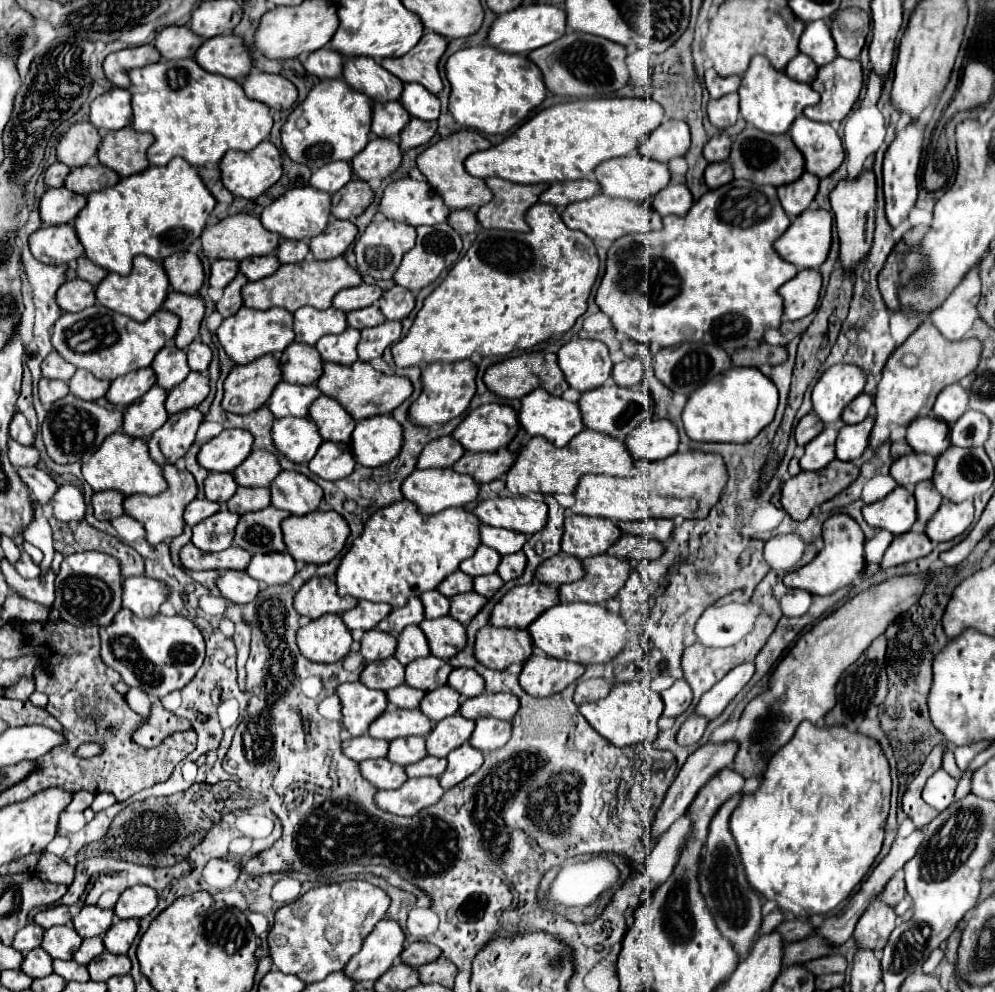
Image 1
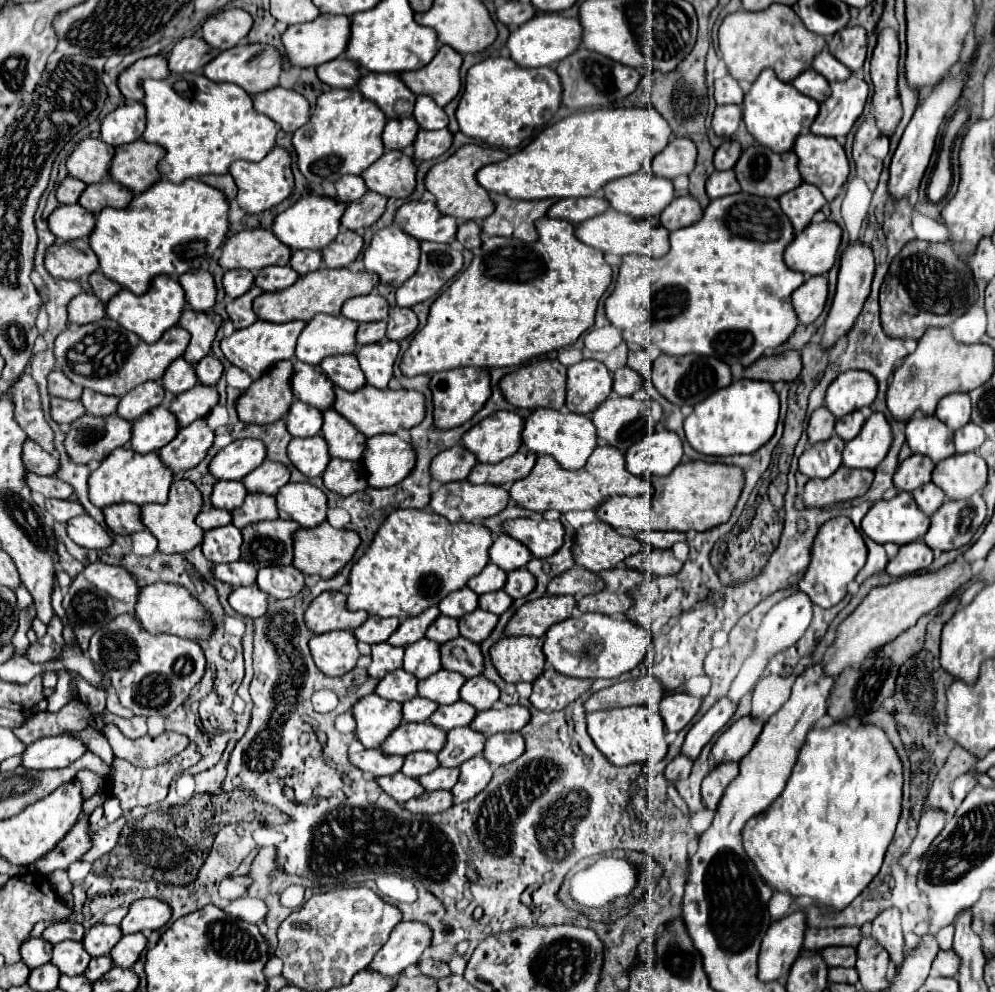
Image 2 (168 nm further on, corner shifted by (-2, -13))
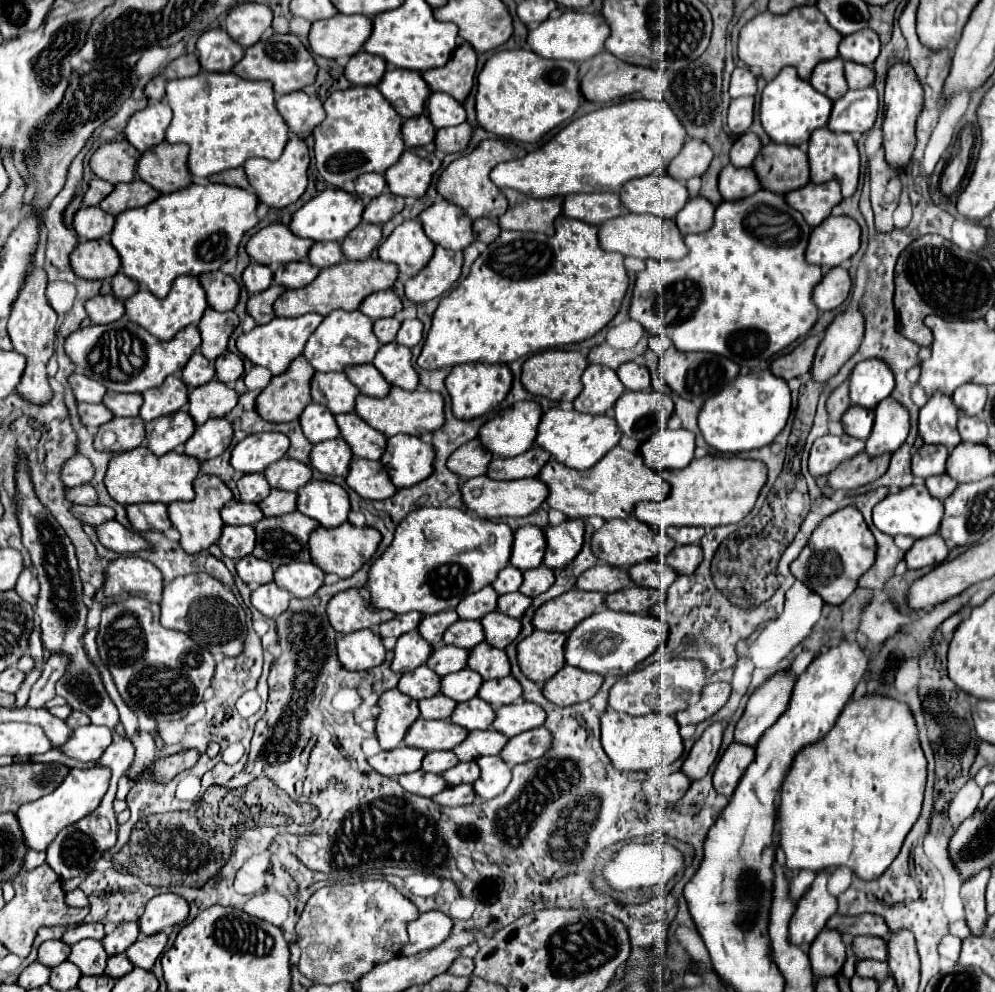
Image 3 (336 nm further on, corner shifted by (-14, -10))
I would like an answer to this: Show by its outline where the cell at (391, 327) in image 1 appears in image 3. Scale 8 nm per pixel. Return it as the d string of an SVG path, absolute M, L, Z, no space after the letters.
M386 343L374 357L374 365L384 375L390 385L396 385L406 391L414 391L418 387L418 373L412 367L412 353L408 347L400 343Z

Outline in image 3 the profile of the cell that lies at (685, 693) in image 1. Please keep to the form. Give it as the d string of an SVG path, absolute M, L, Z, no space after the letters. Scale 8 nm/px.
M710 683L702 689L700 701L692 703L688 709L676 713L676 721L680 725L696 725L708 717L712 717L730 697L730 683Z

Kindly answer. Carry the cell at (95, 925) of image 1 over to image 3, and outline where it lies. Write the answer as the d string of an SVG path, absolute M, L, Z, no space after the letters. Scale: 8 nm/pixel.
M136 921L120 923L110 935L106 935L102 939L102 945L108 955L118 955L118 953L124 953L138 939L138 933L140 933L140 929L138 929Z

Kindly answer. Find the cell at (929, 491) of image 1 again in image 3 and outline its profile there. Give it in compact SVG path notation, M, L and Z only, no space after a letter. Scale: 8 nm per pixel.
M944 473L944 475L936 475L936 477L928 479L928 481L926 481L926 487L928 487L928 491L930 491L932 497L944 501L946 497L952 495L952 491L958 487L958 483L956 483L950 475Z

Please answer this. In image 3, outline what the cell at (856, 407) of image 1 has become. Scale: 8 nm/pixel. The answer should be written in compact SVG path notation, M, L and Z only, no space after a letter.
M850 407L842 417L844 433L856 439L868 439L874 423L874 411L868 411L864 407Z

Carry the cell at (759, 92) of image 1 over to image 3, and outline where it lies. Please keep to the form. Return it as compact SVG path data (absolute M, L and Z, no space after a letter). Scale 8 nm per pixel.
M784 67L762 91L760 101L760 121L764 131L774 143L786 143L800 147L810 139L814 129L826 127L832 111L832 101L818 93L808 81L800 79L794 67Z

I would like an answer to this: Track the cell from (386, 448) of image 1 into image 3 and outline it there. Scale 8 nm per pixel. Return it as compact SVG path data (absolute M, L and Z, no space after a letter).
M394 435L388 439L386 451L380 459L392 483L402 489L420 483L432 473L434 447L414 435Z

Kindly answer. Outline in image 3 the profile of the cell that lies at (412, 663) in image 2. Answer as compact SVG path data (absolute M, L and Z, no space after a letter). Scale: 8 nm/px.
M440 645L430 653L426 665L434 673L444 677L448 673L456 673L456 671L464 669L466 667L466 659L468 659L468 651L464 651L460 647L452 647L452 645Z

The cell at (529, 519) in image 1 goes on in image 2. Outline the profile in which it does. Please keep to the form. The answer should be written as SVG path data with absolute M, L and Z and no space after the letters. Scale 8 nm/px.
M518 518L508 520L504 524L506 534L518 538L534 558L548 558L564 544L564 526L560 520L532 520L532 518Z

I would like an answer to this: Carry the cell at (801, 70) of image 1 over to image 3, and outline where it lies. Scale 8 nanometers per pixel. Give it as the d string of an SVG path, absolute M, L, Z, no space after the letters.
M830 59L830 61L820 63L820 65L812 71L810 83L812 83L812 87L814 87L816 91L824 93L824 95L826 95L828 99L832 99L832 101L844 97L846 91L848 91L848 85L846 85L846 79L844 79L842 59Z

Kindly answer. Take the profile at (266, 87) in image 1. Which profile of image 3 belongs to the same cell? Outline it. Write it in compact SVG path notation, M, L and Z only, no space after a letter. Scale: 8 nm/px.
M294 91L278 97L276 107L286 119L288 127L302 139L308 137L326 117L322 101L316 95L308 95L304 91Z

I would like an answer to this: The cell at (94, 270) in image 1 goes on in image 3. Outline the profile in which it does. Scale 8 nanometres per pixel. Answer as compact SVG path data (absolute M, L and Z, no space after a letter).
M116 273L116 275L112 277L112 291L114 291L114 295L116 295L118 299L122 299L122 301L128 299L130 295L134 295L138 289L140 289L138 283L132 281L130 277L126 277L124 273Z

